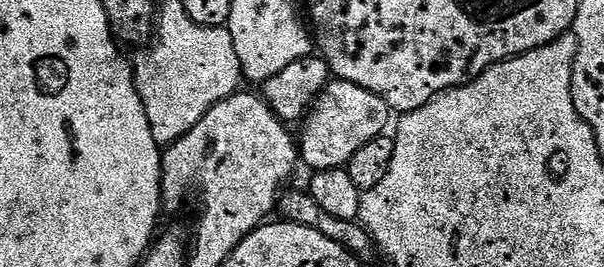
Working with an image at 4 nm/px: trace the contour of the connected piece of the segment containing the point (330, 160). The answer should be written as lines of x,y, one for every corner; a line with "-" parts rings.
336,79
330,80
328,87
320,93
303,118
305,126
299,133
299,161
309,171
319,169
340,169
348,166
351,155
359,147
371,143
371,139
382,136
389,125
391,110
379,95

